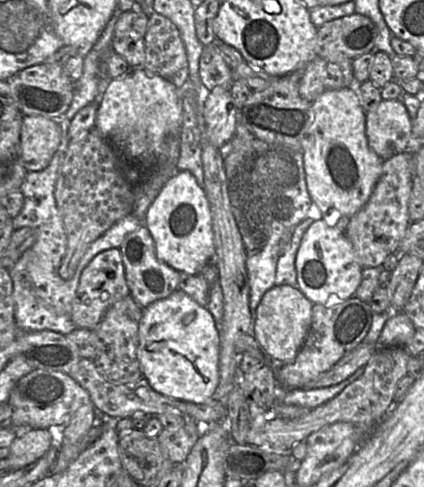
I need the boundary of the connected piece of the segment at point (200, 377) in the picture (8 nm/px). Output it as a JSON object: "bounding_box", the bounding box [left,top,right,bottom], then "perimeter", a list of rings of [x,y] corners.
{"bounding_box":[137,288,220,404],"perimeter":[[[178,288],[142,313],[137,357],[150,386],[165,396],[196,404],[214,398],[220,379],[220,335],[207,307]]]}

